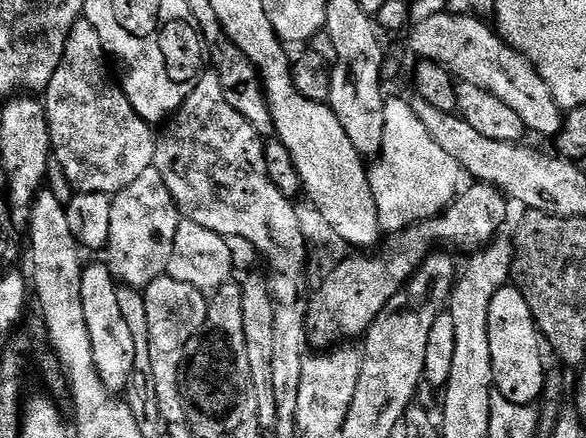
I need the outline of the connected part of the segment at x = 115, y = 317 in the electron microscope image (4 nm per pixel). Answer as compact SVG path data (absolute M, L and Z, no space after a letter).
M104 261L93 262L81 271L83 276L83 312L87 315L87 332L91 332L91 348L95 352L95 366L99 368L99 376L103 384L114 392L124 391L129 385L129 377L135 368L135 336L131 336L131 328L127 320L123 320L123 312L119 309L119 296L117 295L119 283L109 271Z

